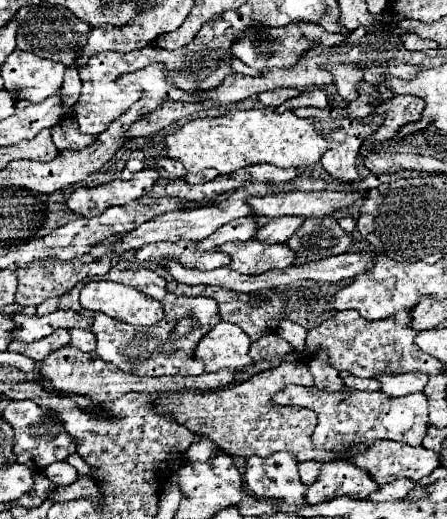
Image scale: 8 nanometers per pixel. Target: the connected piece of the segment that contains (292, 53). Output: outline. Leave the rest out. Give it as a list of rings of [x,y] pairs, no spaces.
[[[299,21],[299,23],[289,23],[273,31],[261,31],[261,33],[253,31],[253,35],[245,35],[245,39],[237,39],[237,43],[233,43],[233,55],[241,59],[245,65],[259,69],[259,71],[267,71],[273,67],[289,69],[301,59],[301,55],[305,55],[305,51],[317,45],[333,47],[337,43],[341,43],[341,33],[327,33],[323,27]]]

